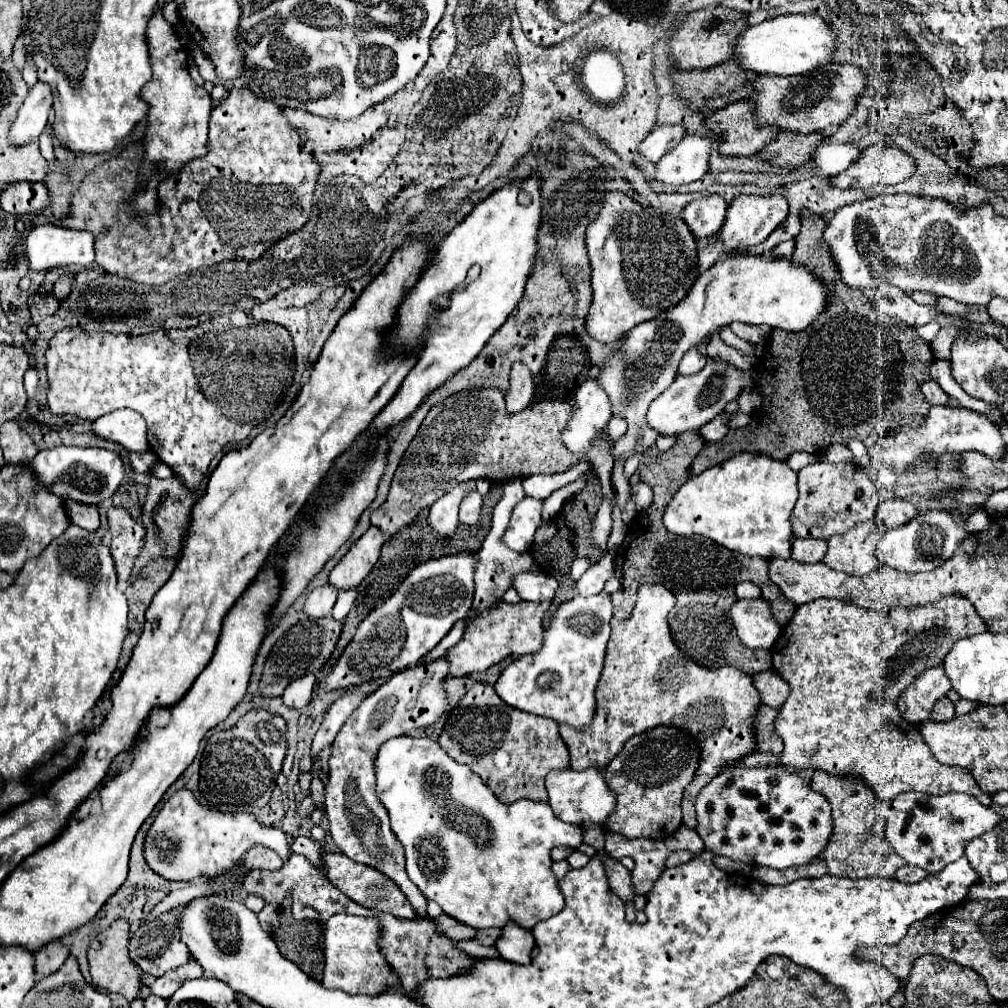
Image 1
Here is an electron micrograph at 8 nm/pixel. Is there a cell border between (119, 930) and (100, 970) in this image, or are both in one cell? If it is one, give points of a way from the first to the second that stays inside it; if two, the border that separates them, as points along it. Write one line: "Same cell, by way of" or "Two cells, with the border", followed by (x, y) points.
Same cell, by way of (108, 950)

